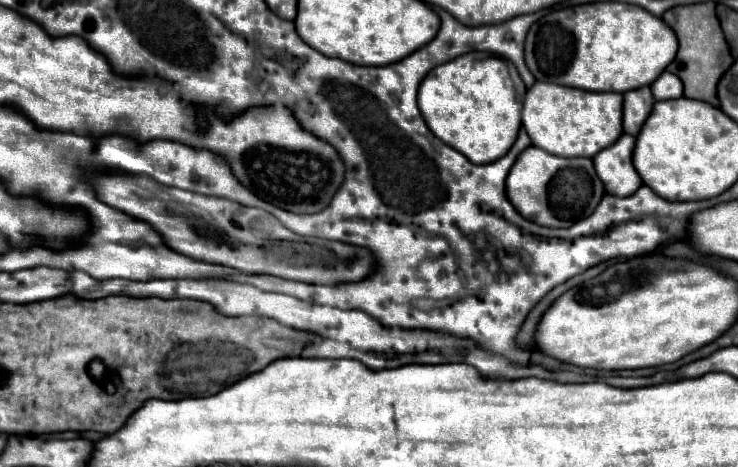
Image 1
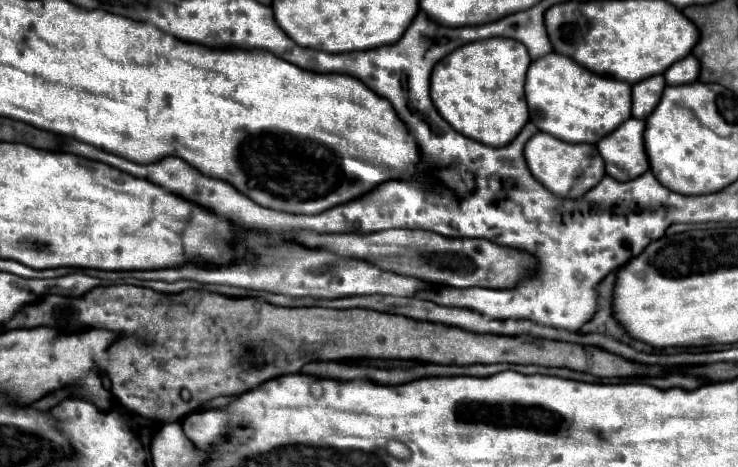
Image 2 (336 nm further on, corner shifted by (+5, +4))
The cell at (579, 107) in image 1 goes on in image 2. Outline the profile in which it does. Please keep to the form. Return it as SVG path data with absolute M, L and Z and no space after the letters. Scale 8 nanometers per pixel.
M551 52L531 62L525 82L529 120L541 132L553 134L565 142L597 144L621 122L631 118L631 84L609 76L599 76L571 58Z

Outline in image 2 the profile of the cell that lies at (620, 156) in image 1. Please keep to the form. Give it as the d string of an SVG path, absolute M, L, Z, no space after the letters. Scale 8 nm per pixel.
M629 118L629 122L623 122L613 134L607 134L597 142L609 176L625 182L649 170L643 132L645 120Z

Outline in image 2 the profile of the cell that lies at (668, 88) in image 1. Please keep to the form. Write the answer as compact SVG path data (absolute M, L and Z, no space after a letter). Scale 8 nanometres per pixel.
M689 54L687 58L683 58L681 62L675 62L665 72L665 80L667 84L689 84L699 78L699 70L701 70L701 64L693 54Z

